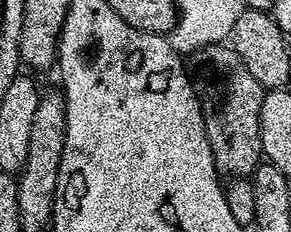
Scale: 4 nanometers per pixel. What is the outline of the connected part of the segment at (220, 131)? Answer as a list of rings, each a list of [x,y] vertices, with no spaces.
[[[232,45],[204,46],[188,55],[187,69],[193,80],[193,88],[201,102],[203,124],[207,140],[211,144],[218,175],[243,178],[252,175],[261,165],[261,137],[259,136],[259,112],[263,108],[267,90],[247,72],[247,64],[239,60]]]

